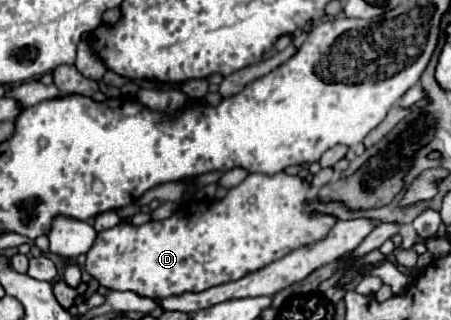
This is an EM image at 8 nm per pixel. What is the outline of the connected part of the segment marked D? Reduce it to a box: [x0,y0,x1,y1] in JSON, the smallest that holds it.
[84,172,338,298]

